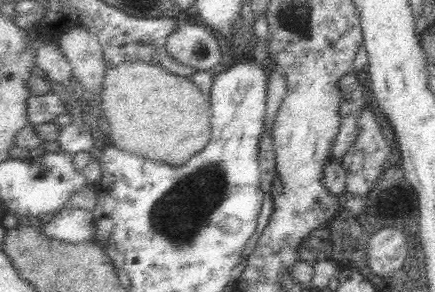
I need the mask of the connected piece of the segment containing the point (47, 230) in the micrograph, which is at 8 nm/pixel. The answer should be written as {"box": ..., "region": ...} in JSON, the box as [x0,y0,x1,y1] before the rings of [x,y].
{"box":[42,207,96,244],"region":[[[78,207],[62,209],[48,223],[43,224],[42,232],[50,239],[82,244],[92,242],[96,236],[93,213]]]}

